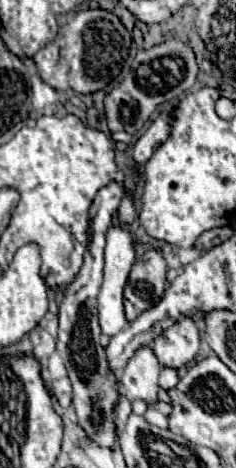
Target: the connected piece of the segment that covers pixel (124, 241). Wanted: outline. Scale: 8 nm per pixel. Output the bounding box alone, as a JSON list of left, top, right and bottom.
[98,226,134,336]

